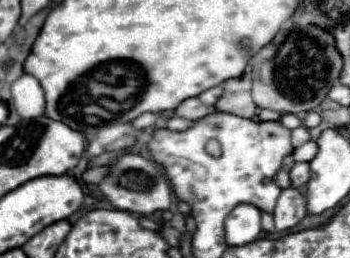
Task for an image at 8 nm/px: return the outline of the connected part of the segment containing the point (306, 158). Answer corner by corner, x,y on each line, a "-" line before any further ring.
314,140
302,144
300,148
296,148
296,150
292,152
292,156
294,156
296,162
310,162
314,154
316,154
316,142
314,142

